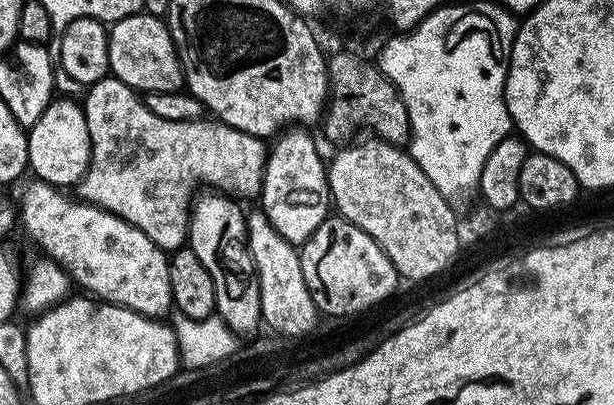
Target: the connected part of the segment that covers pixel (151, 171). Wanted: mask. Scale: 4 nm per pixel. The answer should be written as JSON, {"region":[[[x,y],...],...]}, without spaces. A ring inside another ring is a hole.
{"region":[[[112,77],[88,84],[86,91],[89,92],[83,98],[83,106],[91,141],[91,157],[79,184],[80,198],[135,225],[135,229],[147,233],[147,237],[151,237],[151,241],[155,241],[155,245],[165,252],[172,253],[186,246],[189,212],[200,183],[241,201],[256,200],[260,196],[267,154],[266,140],[209,117],[187,121],[167,121],[167,117],[155,117],[138,92]]]}

